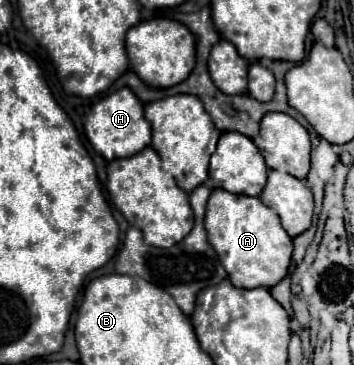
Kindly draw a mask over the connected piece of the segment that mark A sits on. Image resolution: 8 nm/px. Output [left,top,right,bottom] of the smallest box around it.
[204,189,292,289]

